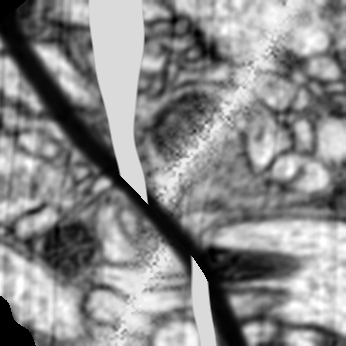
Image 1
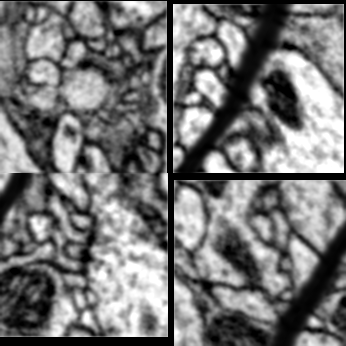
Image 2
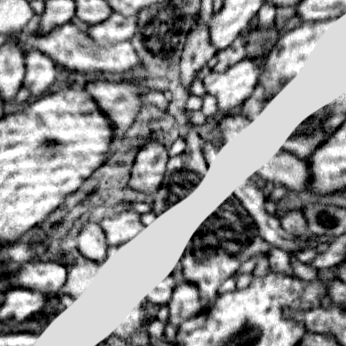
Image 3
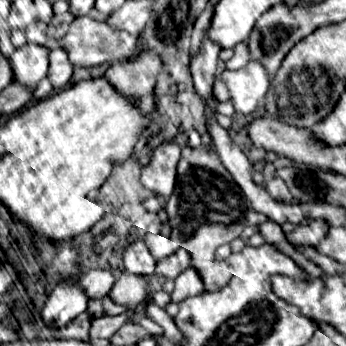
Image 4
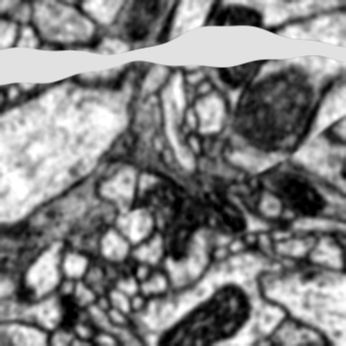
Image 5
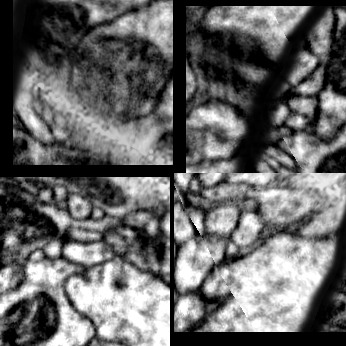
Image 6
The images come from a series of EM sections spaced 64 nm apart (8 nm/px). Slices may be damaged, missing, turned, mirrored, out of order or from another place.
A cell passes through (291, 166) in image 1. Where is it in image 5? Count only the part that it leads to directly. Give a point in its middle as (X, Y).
(113, 248)

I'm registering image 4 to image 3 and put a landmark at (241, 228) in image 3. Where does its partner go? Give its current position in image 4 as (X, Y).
(235, 201)

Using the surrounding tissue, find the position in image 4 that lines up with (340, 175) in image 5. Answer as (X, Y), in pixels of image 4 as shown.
(343, 163)

